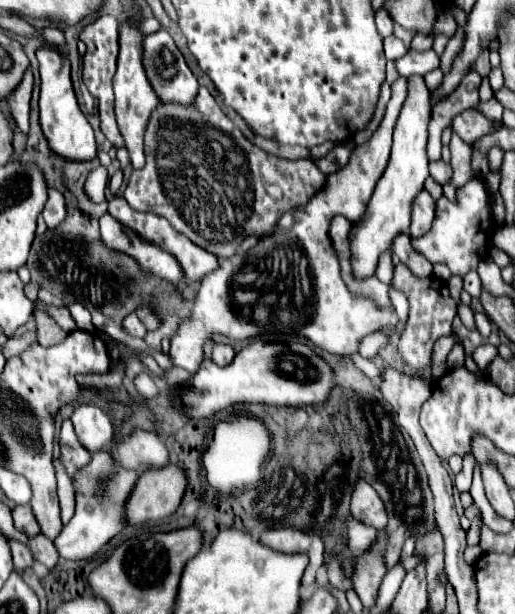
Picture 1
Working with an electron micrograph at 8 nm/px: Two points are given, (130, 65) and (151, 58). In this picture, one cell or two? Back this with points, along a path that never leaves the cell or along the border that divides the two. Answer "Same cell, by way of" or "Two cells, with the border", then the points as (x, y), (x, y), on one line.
Two cells, with the border (143, 36), (142, 66), (144, 67), (146, 78), (150, 81), (150, 86), (154, 89), (161, 103)

